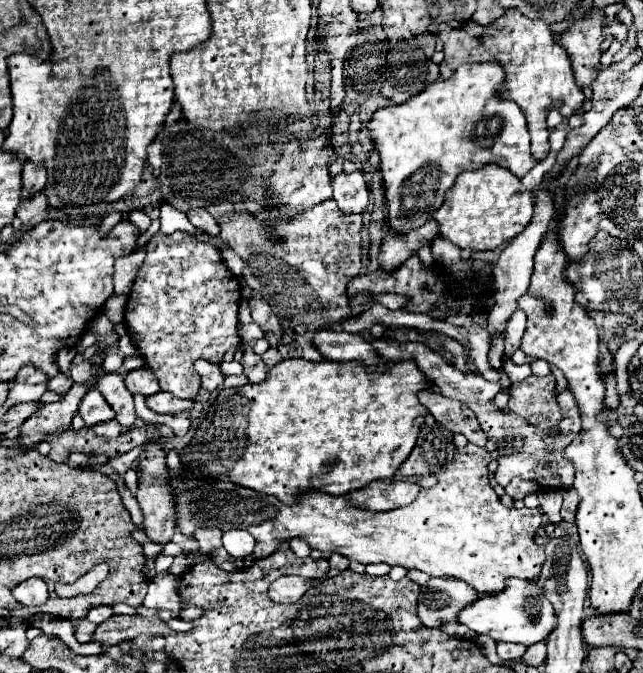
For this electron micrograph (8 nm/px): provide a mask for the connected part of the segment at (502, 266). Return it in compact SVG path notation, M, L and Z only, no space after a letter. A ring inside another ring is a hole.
M539 185L537 195L535 195L535 213L533 213L531 223L515 239L509 241L509 245L503 249L499 261L493 267L495 305L489 309L489 319L487 319L487 331L491 333L493 341L497 339L497 333L505 333L511 313L517 309L517 299L525 295L525 291L529 289L529 279L533 273L533 253L537 251L537 241L541 241L541 233L549 229L551 219L553 219L553 201L549 201L549 193L545 193L545 185Z

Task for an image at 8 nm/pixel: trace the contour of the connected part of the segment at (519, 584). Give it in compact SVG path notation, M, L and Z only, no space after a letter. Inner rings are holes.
M507 577L503 591L491 595L479 595L473 603L465 605L457 613L457 621L467 625L475 633L487 633L495 641L533 645L543 641L553 631L555 613L553 613L553 605L547 601L543 589L535 581Z

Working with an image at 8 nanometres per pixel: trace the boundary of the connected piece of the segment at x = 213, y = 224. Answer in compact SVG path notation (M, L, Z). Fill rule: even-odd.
M193 209L193 211L187 213L187 217L189 217L191 221L193 221L193 217L197 217L197 219L195 219L197 229L203 229L203 231L209 233L209 235L219 235L219 223L217 223L205 209Z

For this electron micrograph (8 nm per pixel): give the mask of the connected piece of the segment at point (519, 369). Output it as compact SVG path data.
M505 361L505 369L507 369L507 377L515 383L515 381L523 381L531 375L531 367L525 365L515 365L513 361Z

